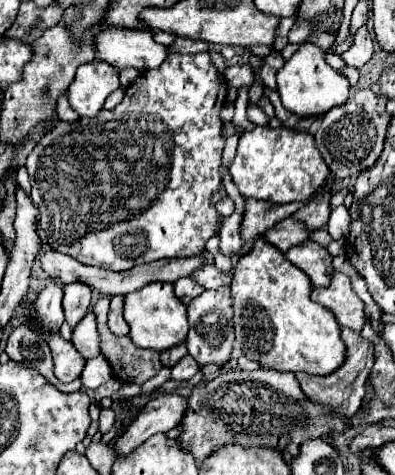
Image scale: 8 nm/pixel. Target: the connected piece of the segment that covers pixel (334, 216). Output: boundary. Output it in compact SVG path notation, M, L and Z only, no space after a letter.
M339 205L337 209L331 211L331 217L329 217L329 223L327 223L327 231L333 239L345 239L347 231L349 231L349 223L351 223L351 217L349 217L349 211L347 207Z

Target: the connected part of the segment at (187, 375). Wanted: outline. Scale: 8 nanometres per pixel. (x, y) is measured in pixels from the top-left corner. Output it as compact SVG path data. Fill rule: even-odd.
M187 353L171 371L173 371L173 379L175 379L175 381L187 381L187 379L191 379L191 377L199 371L199 365L197 365L197 361Z

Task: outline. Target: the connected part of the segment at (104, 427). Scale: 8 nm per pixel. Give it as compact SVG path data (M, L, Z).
M101 409L101 417L99 417L99 431L107 433L115 423L115 413L113 409Z

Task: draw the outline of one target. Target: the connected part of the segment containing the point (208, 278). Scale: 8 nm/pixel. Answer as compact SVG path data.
M205 265L201 269L197 269L193 275L191 275L201 287L205 289L217 289L217 287L223 287L223 285L229 285L231 279L233 279L233 273L223 273L219 271L215 265Z

